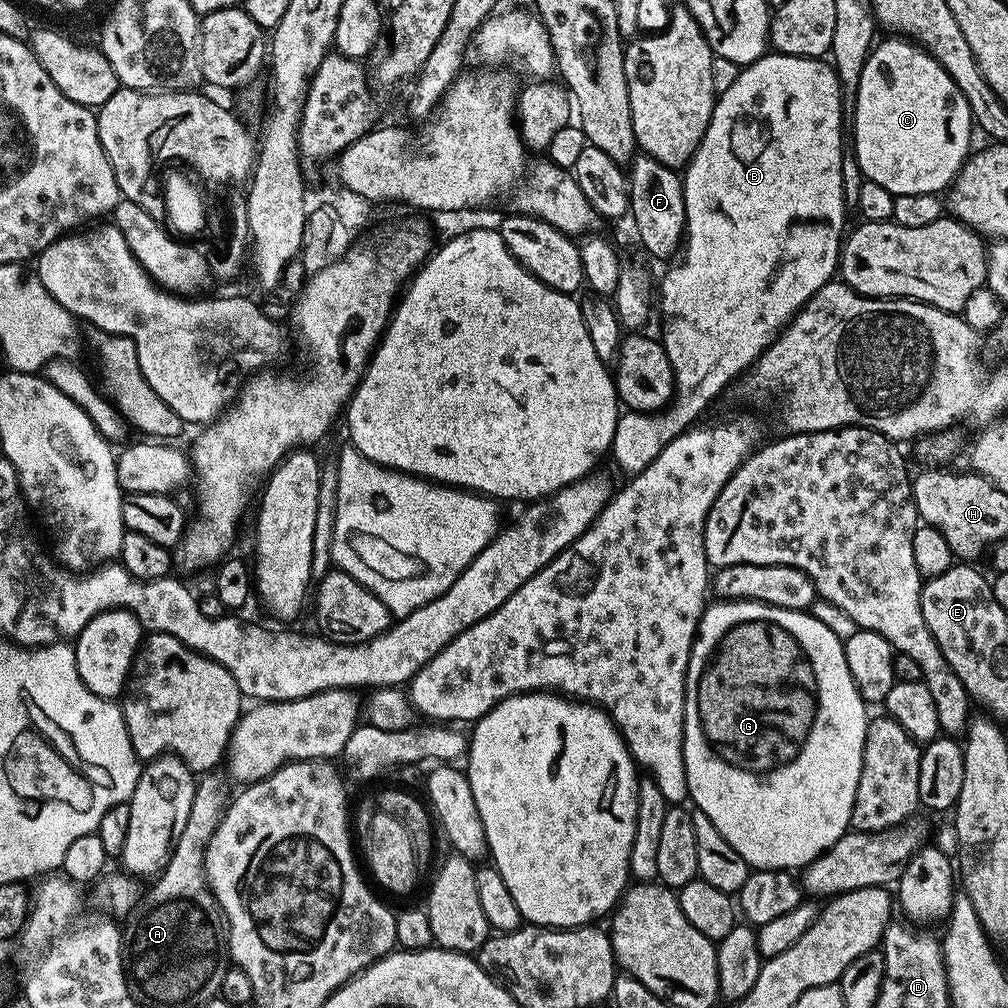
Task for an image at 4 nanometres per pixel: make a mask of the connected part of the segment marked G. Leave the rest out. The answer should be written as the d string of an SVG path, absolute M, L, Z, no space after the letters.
M721 599L716 603L720 604L709 603L700 616L700 625L696 627L696 637L692 643L692 653L688 663L688 677L684 687L684 741L682 742L682 750L684 751L684 761L686 762L688 794L691 803L696 803L695 807L698 811L706 814L706 818L710 818L710 822L714 822L714 830L718 830L718 834L722 834L722 838L726 838L726 842L730 842L730 846L734 846L734 850L738 850L738 854L742 854L742 858L747 862L749 869L803 870L807 864L814 862L814 858L818 858L825 850L832 848L834 842L838 842L838 838L842 838L844 833L849 831L852 822L852 811L854 810L854 794L858 790L858 782L862 774L862 754L866 744L866 730L868 729L868 721L870 719L870 713L868 712L870 712L870 708L869 705L865 704L862 694L854 682L854 678L850 678L850 666L846 666L843 640L838 638L838 634L834 634L834 630L830 630L830 626L818 622L818 618L814 618L811 611L795 612L794 610L786 610L778 606L763 604L757 600Z

